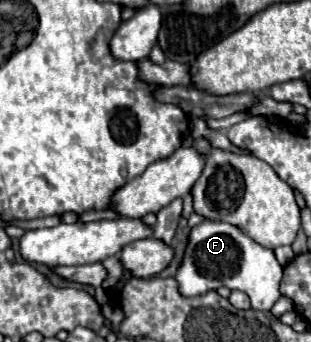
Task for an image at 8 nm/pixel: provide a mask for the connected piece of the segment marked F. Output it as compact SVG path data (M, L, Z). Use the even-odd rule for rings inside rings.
M204 219L200 225L190 229L184 259L174 279L178 283L180 295L184 297L198 297L214 291L222 281L224 287L236 287L238 291L246 293L252 301L252 309L270 311L280 297L278 285L282 279L282 265L278 263L272 249L254 243L240 227L224 221Z

